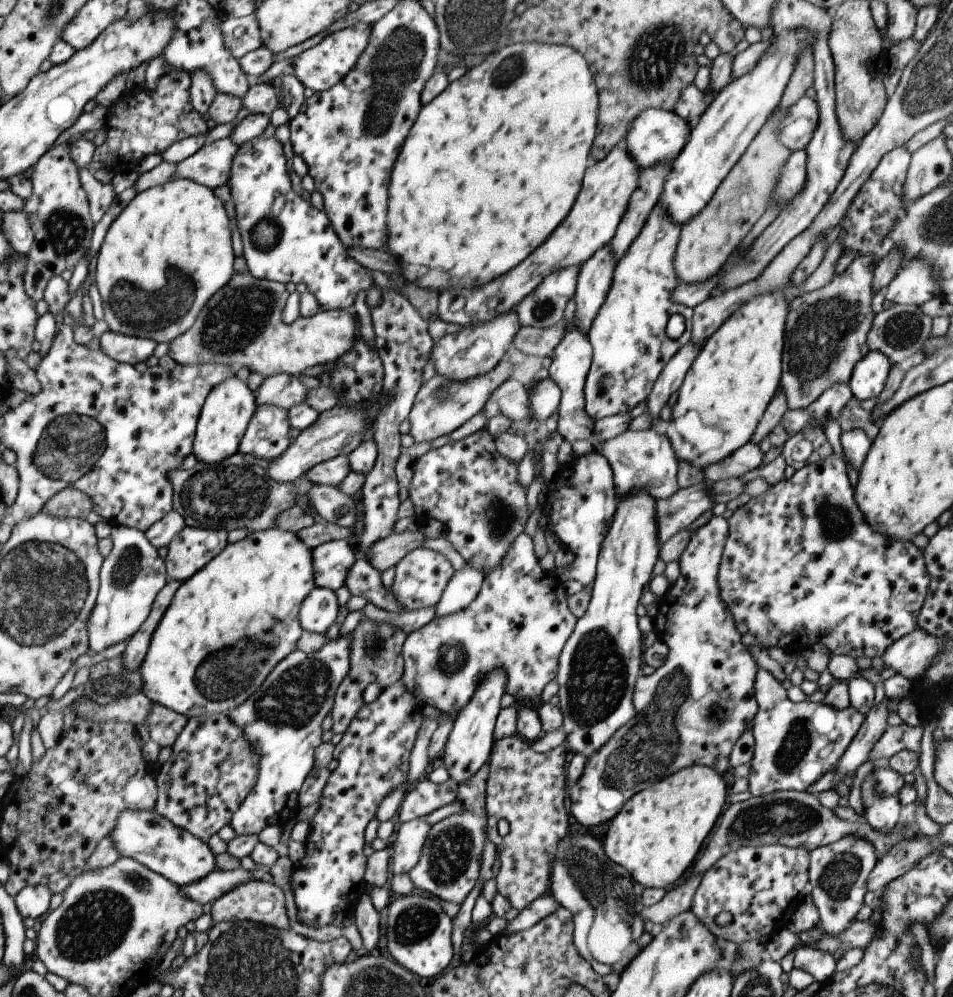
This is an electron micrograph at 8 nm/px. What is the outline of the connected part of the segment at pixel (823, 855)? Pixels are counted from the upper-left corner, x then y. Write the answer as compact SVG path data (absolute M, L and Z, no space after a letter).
M845 835L835 842L809 851L807 894L818 910L818 924L825 935L837 937L855 921L867 891L867 877L877 864L874 846L863 837Z

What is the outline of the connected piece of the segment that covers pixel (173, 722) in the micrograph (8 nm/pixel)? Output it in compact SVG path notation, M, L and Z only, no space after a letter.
M154 703L145 718L145 723L147 723L147 728L149 728L149 738L156 742L160 748L171 746L181 729L185 726L186 719L185 715Z

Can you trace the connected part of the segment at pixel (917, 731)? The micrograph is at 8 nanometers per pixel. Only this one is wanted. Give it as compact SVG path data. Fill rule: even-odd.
M901 723L899 726L887 726L881 738L869 750L867 760L876 763L885 762L900 750L910 750L918 756L919 741L922 737L922 727L910 727Z

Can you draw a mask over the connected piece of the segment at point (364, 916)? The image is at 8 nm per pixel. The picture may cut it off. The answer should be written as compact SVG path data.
M369 893L360 896L355 908L353 908L355 928L357 928L362 940L362 952L369 953L376 947L379 936L379 916L369 901Z

